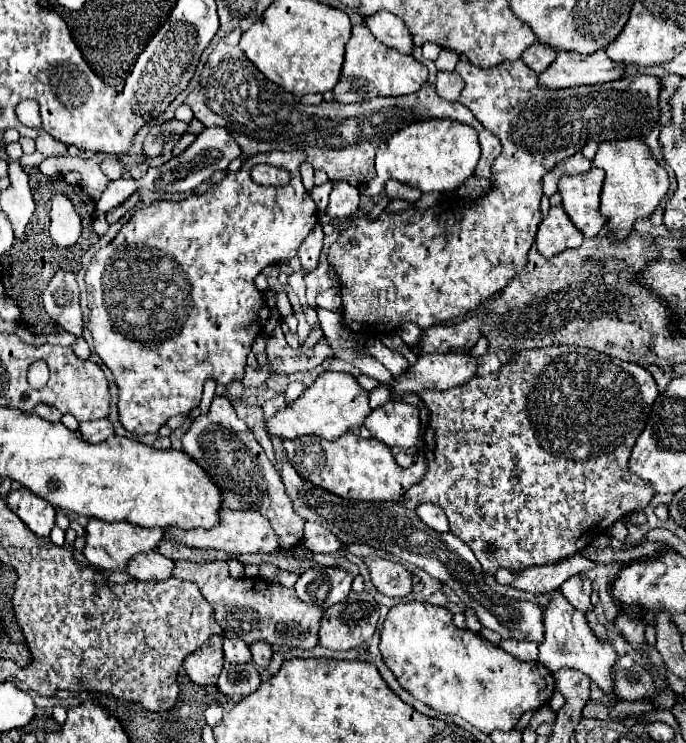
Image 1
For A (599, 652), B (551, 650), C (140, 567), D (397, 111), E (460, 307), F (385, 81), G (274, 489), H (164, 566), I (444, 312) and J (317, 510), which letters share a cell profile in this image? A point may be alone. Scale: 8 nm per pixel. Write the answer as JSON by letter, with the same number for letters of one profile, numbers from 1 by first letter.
{"A":1,"B":1,"C":2,"D":3,"E":4,"F":5,"G":6,"H":2,"I":4,"J":7}

